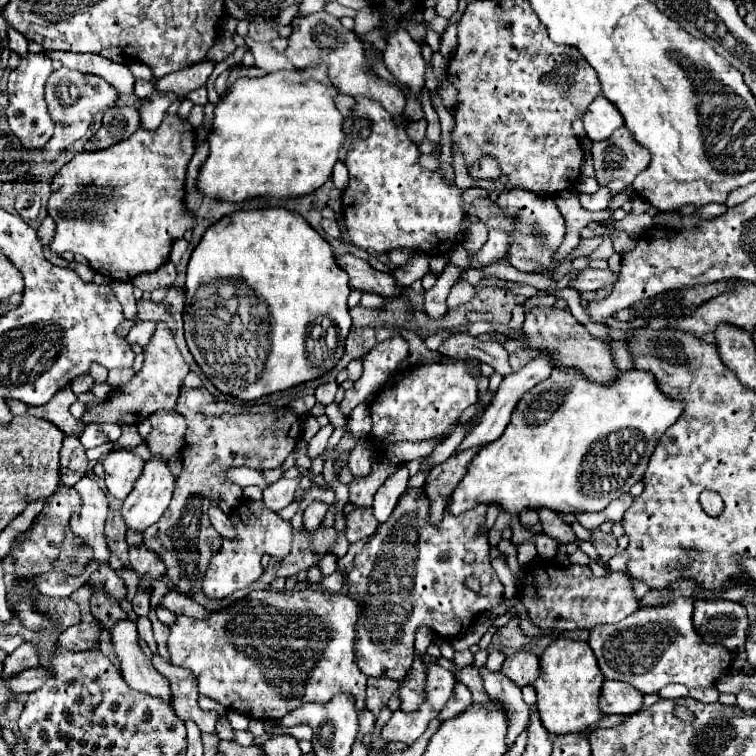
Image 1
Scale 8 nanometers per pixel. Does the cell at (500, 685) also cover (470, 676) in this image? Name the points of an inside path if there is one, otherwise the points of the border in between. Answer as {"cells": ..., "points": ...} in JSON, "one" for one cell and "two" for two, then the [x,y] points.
{"cells":"two","points":[[479,669],[481,675],[483,676],[485,691],[488,693],[488,696],[490,697],[491,701]]}

